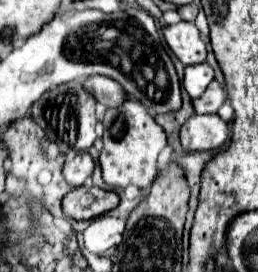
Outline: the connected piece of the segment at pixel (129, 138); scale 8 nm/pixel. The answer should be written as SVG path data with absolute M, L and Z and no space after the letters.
M127 98L119 108L109 108L103 116L103 150L99 156L99 164L103 168L103 180L111 188L127 188L129 184L133 184L139 186L141 190L147 190L157 176L157 156L165 148L165 144L167 140L163 128L153 120L153 116L141 102Z

